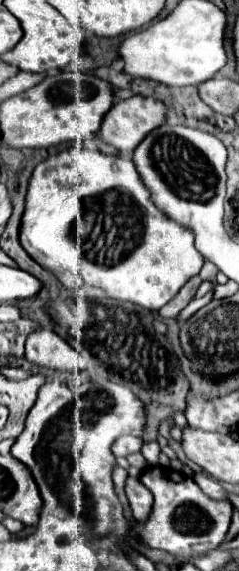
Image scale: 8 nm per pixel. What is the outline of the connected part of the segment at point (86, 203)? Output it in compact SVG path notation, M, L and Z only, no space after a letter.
M80 141L50 155L34 169L22 219L20 243L44 269L72 271L80 275L86 285L100 287L110 297L136 303L148 311L158 311L172 301L186 281L198 275L204 263L204 257L194 247L192 231L168 219L168 215L152 203L132 159L120 153L104 155L96 147L84 147Z

